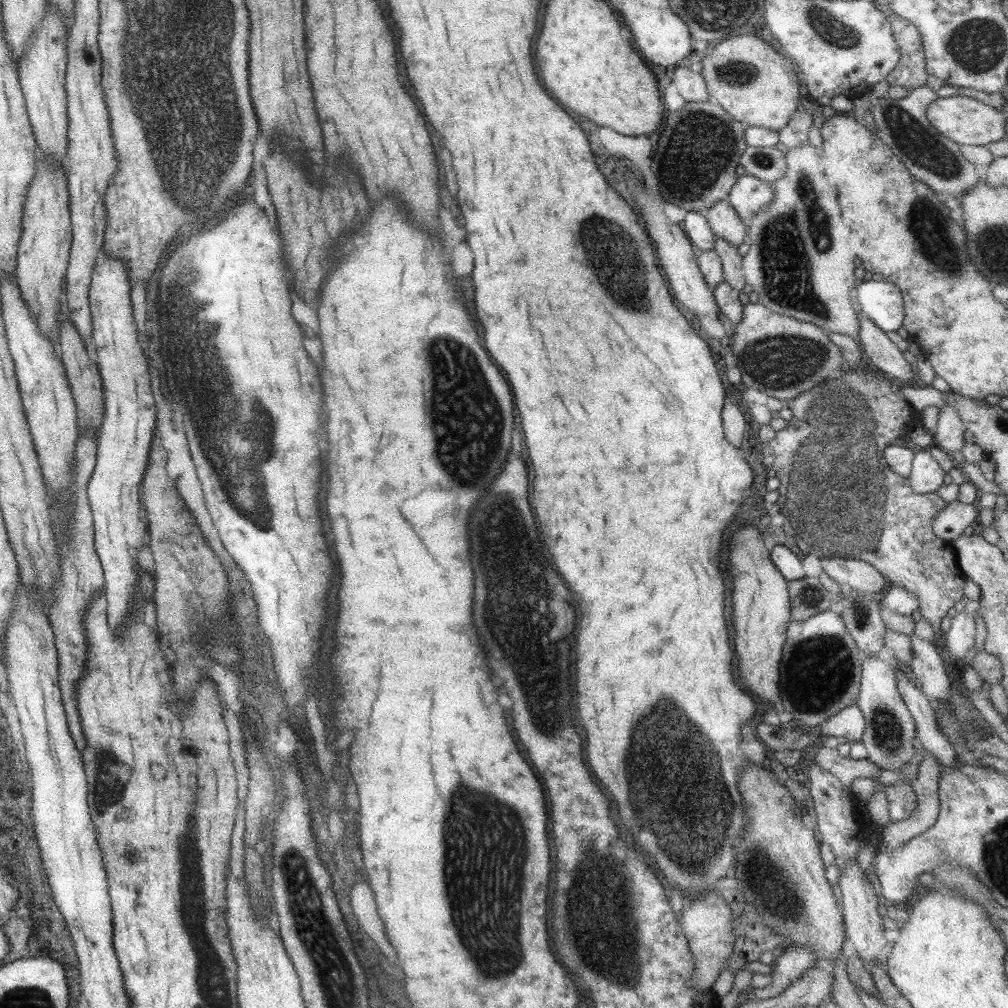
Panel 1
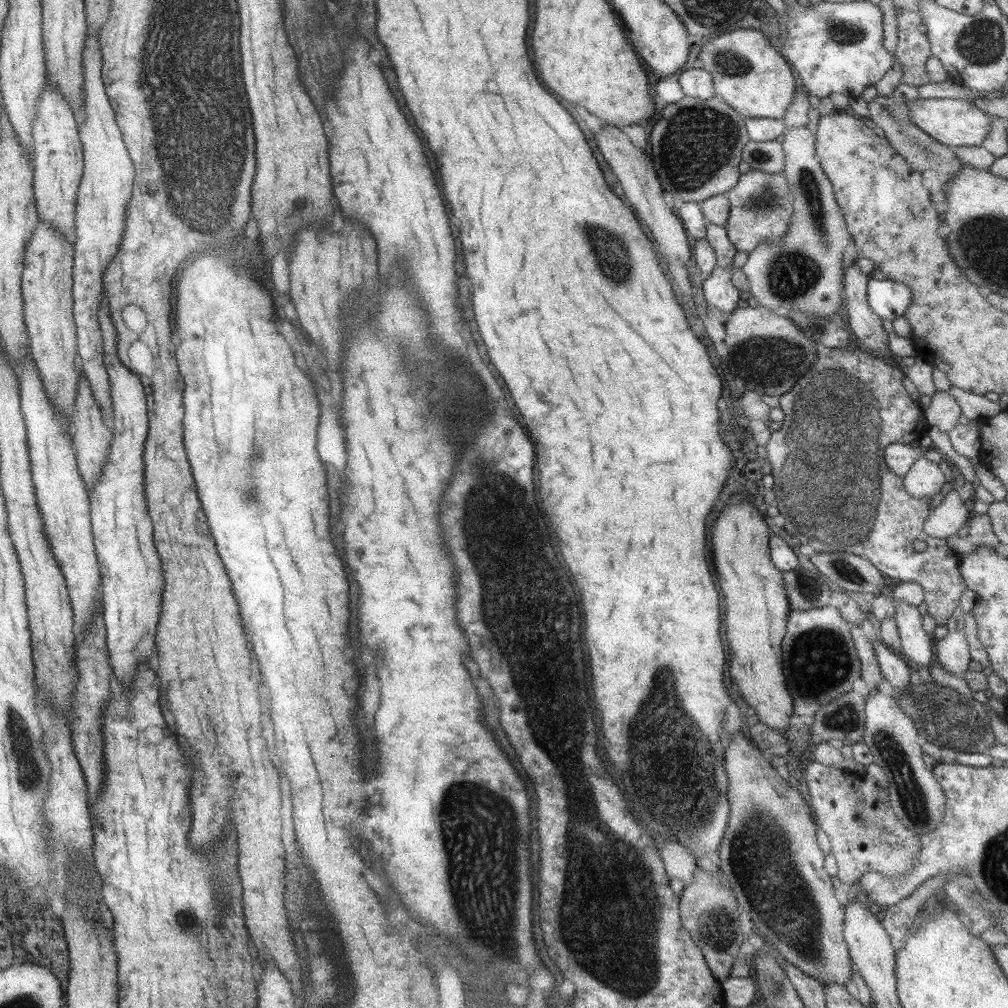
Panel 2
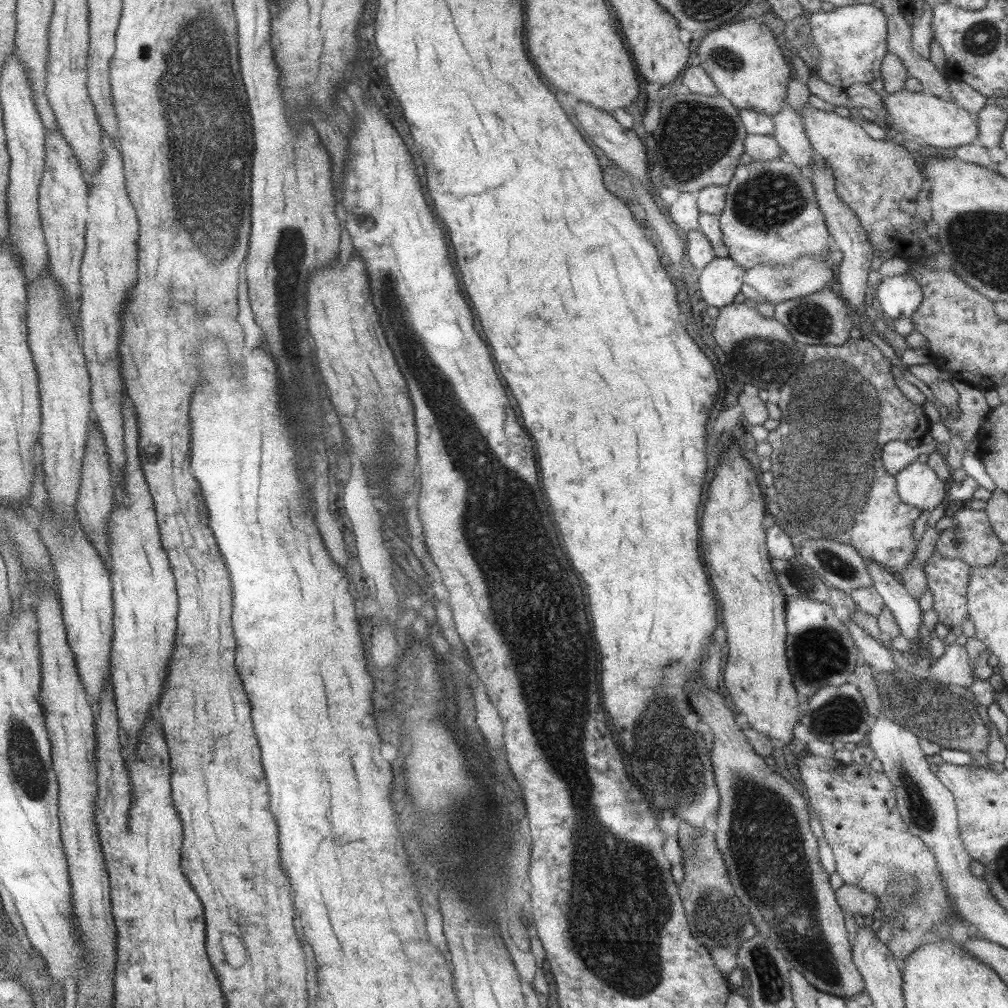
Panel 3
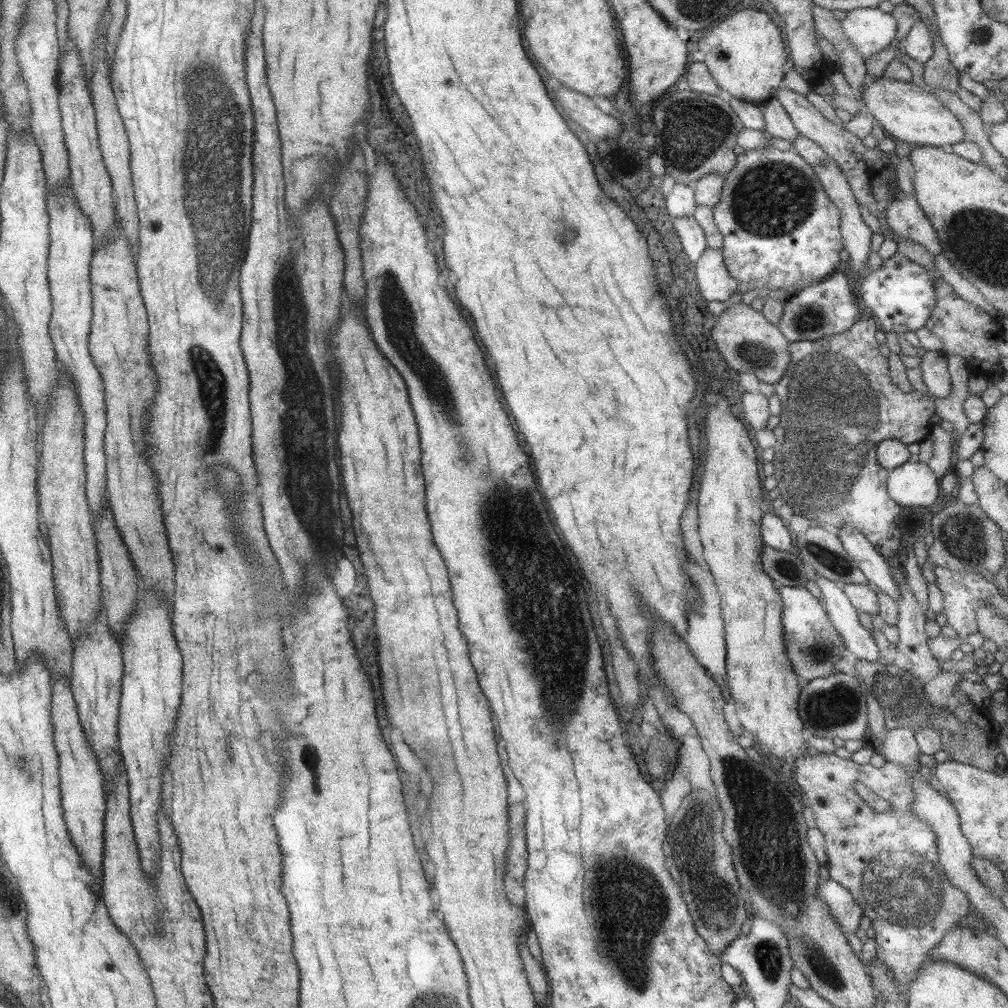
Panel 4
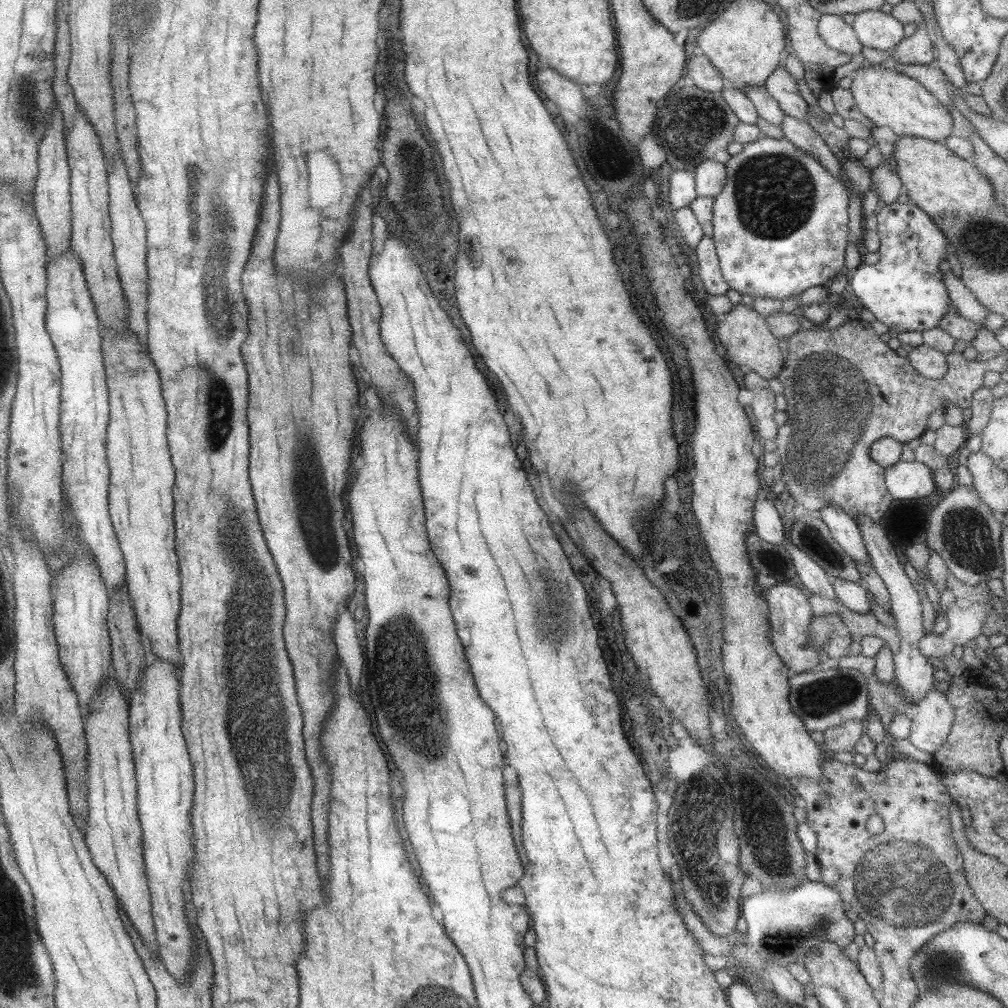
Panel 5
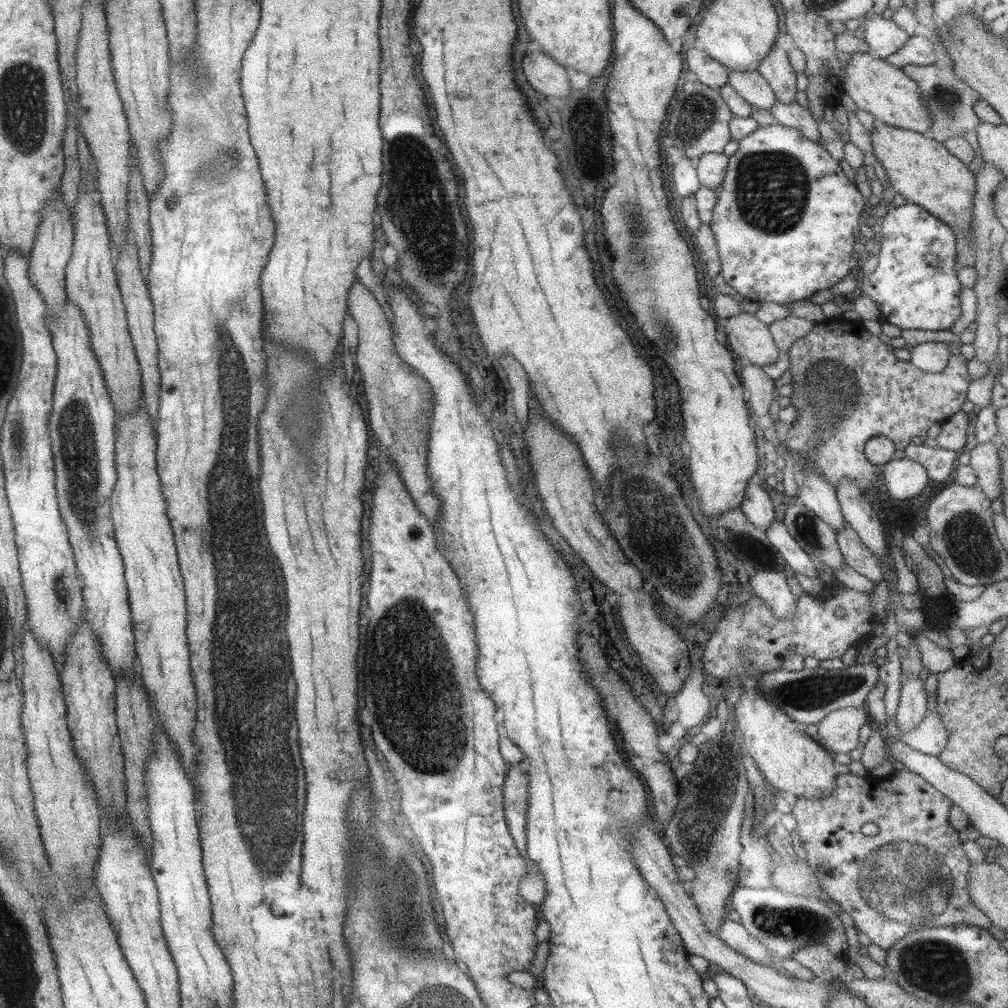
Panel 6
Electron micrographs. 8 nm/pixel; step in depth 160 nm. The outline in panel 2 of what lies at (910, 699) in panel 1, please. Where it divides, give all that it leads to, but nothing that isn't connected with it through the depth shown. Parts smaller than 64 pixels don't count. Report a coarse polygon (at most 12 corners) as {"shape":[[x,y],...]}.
{"shape":[[872,642],[883,680],[893,691],[909,686],[909,668],[891,648]]}

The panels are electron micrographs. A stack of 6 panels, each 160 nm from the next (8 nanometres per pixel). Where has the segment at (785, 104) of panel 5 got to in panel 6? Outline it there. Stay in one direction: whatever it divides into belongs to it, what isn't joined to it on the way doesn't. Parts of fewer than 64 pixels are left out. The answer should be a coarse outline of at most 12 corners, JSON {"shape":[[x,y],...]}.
{"shape":[[773,44],[756,72],[777,101],[794,101],[796,73]]}

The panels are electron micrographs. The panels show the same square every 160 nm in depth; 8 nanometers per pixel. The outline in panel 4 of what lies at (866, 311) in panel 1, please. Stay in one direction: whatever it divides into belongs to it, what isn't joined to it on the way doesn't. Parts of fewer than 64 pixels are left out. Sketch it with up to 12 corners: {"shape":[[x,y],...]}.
{"shape":[[897,251],[854,293],[879,328],[923,328],[935,306],[926,268]]}

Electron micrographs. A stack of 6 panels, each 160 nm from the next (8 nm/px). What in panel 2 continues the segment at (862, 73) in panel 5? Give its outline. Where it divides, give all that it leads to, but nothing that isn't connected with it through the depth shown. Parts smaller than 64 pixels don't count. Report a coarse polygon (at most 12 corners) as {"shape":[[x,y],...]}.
{"shape":[[959,98],[907,102],[909,123],[949,147],[979,146],[992,117]]}

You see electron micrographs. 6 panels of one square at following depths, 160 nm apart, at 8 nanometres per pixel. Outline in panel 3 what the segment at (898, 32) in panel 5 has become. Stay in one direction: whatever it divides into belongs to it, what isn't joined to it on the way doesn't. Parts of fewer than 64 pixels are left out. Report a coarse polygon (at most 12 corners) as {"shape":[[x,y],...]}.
{"shape":[[871,4],[809,13],[809,72],[845,90],[880,76],[886,16]]}

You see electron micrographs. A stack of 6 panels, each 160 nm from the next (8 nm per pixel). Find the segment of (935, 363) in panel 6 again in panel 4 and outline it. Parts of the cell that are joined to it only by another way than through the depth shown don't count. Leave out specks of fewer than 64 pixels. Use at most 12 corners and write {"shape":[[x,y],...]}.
{"shape":[[941,350],[923,353],[918,368],[930,395],[945,399],[950,376]]}

